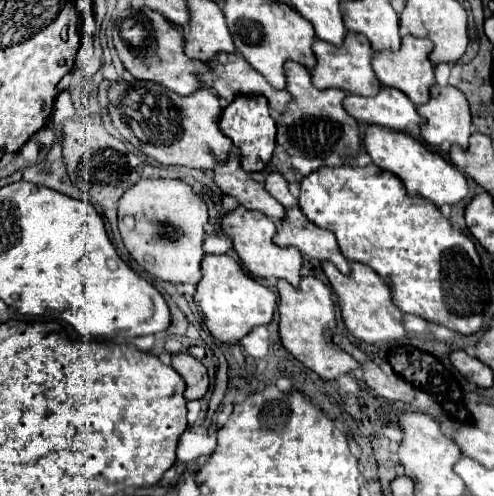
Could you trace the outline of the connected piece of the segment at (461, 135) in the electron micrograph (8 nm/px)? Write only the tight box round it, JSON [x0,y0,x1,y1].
[418,85,472,149]

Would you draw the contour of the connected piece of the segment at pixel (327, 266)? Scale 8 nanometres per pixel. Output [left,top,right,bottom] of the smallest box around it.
[324,263,406,345]

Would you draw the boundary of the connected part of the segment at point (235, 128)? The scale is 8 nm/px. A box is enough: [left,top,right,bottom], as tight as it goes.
[220,97,276,173]

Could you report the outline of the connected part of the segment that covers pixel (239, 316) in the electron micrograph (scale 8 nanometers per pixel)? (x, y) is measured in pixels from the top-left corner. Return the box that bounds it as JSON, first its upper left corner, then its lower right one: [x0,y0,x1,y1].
[194,255,278,343]

